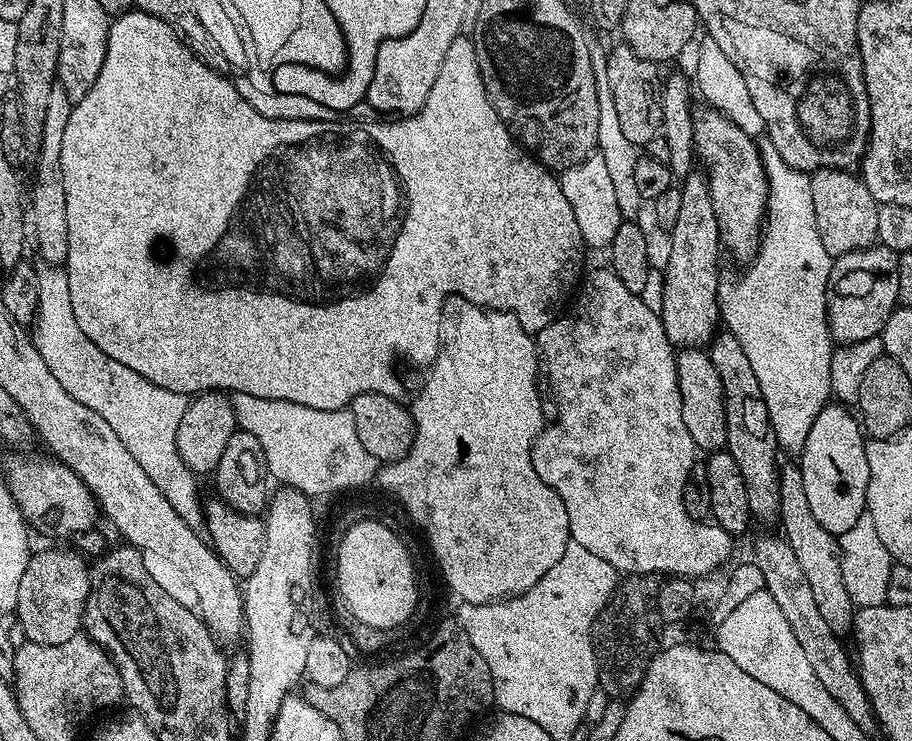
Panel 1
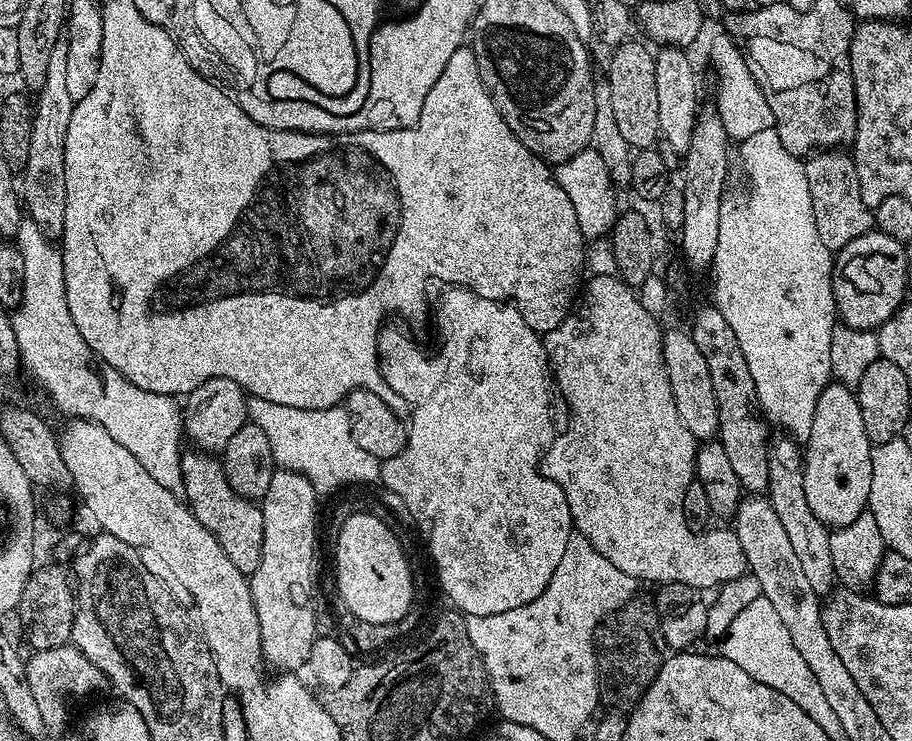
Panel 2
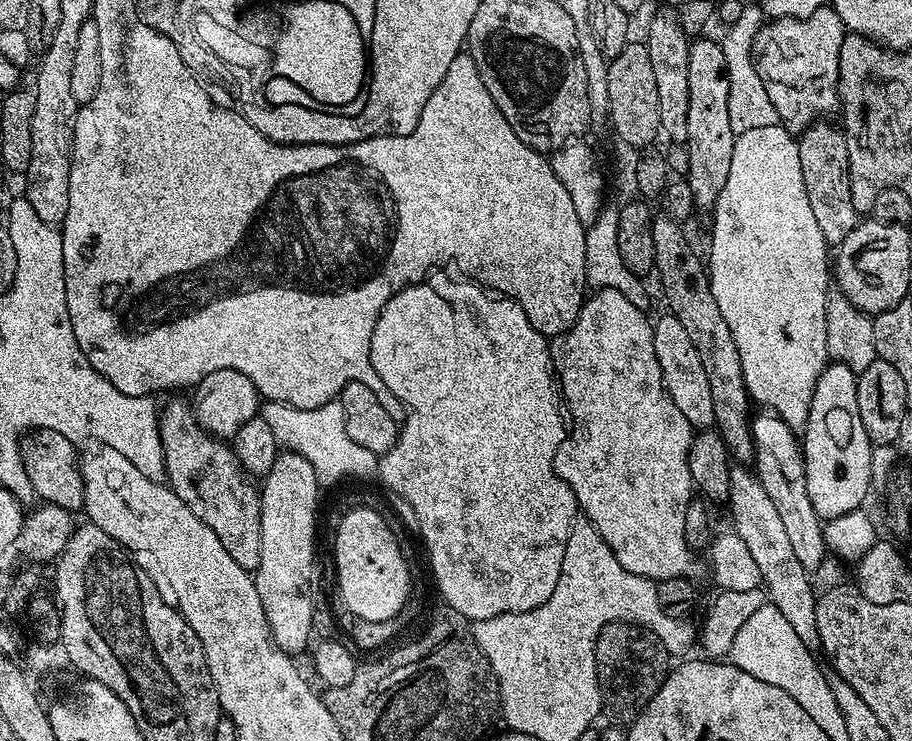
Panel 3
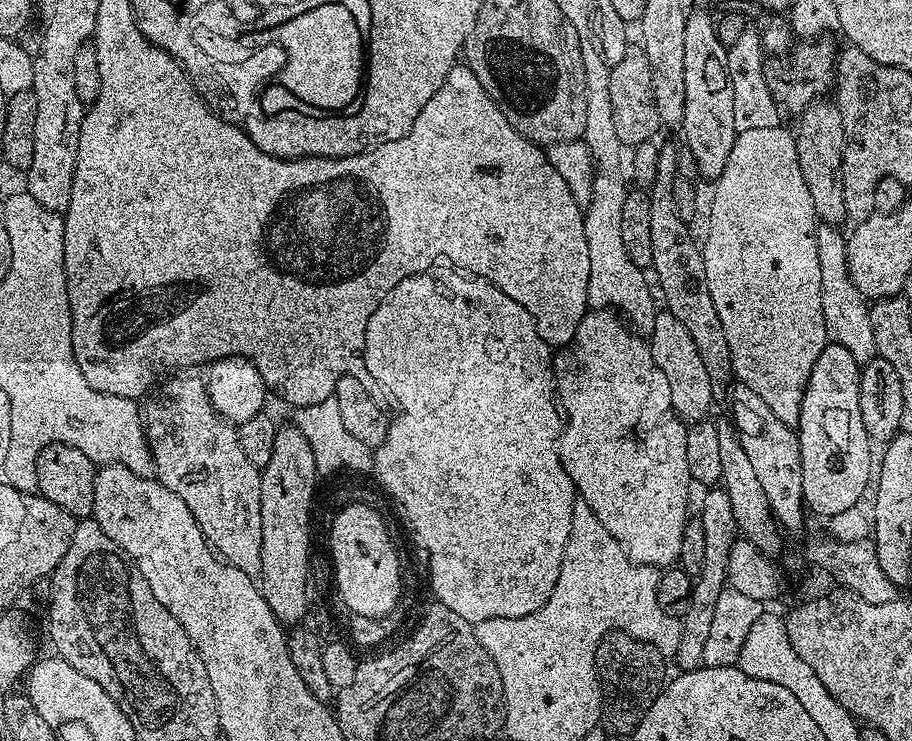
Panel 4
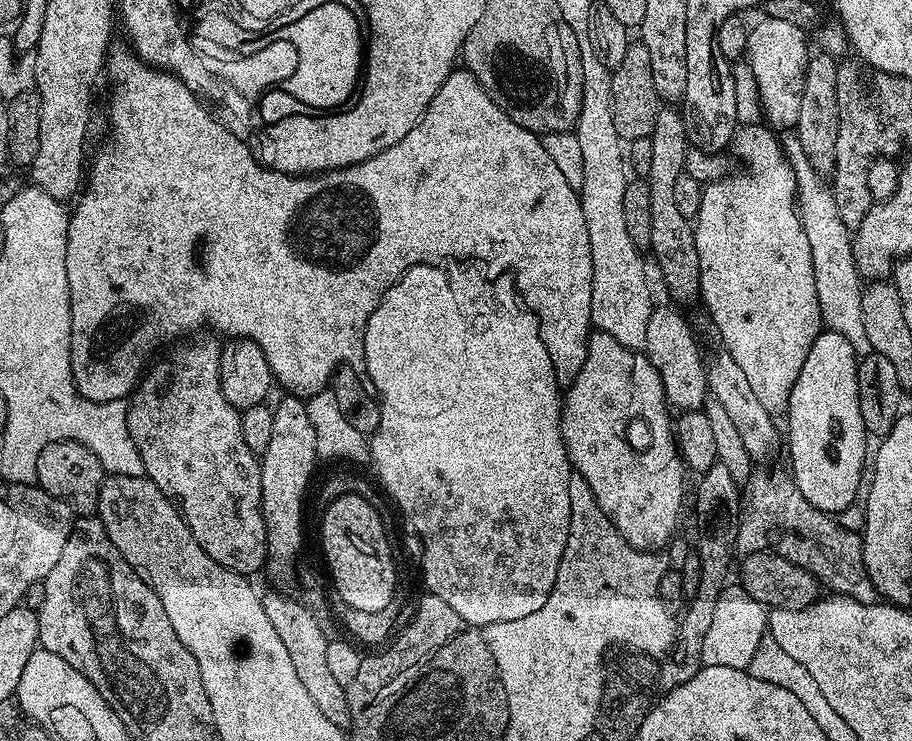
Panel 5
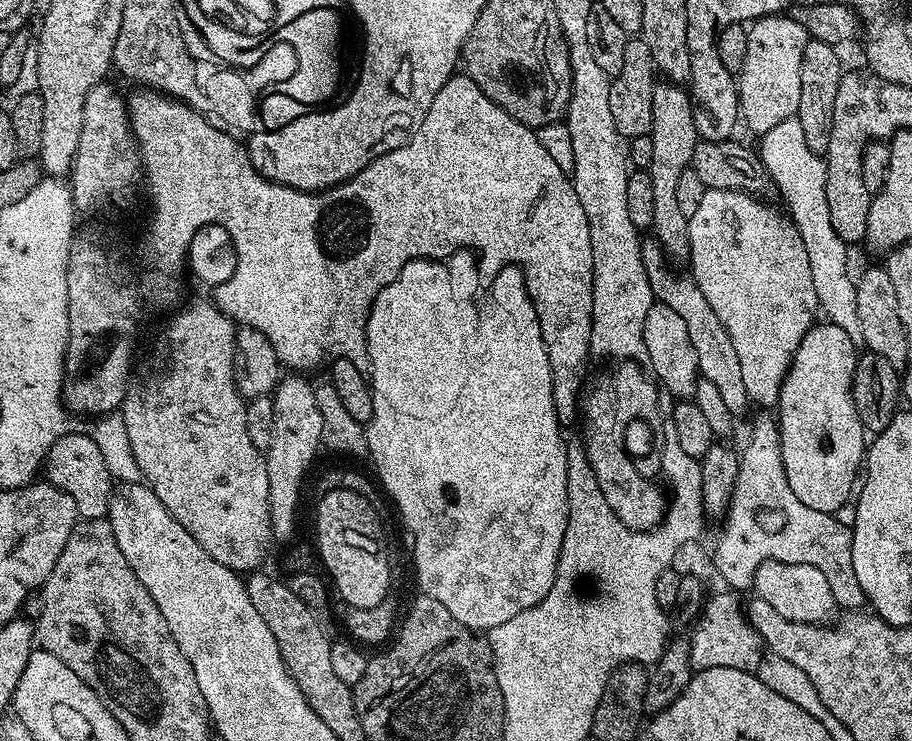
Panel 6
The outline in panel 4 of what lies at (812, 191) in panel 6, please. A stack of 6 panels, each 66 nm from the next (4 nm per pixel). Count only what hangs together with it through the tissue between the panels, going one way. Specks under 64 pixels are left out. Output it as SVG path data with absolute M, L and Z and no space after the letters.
M821 223L816 229L818 246L818 267L822 273L822 318L826 322L826 334L829 341L844 349L855 358L861 366L876 358L873 327L870 326L869 301L854 286L846 262L845 233L834 224Z

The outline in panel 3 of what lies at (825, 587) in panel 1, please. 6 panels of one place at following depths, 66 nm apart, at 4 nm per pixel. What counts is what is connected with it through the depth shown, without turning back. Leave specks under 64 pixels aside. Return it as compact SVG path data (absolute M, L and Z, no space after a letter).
M760 410L760 413L752 416L752 437L756 447L754 471L762 482L762 490L770 494L770 499L778 509L782 526L786 526L790 546L794 549L798 562L802 562L806 569L815 570L826 557L824 525L806 490L806 466L801 437L788 428L786 422L782 422L782 418L778 418L775 412L767 410Z

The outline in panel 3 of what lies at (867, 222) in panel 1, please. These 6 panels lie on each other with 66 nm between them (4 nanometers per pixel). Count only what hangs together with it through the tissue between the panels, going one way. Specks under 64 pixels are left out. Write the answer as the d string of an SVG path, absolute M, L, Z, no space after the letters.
M819 120L811 124L801 132L797 144L802 180L818 230L821 230L823 240L829 247L836 248L860 223L860 214L854 208L853 195L850 194L849 147L846 146L843 131L828 122Z

